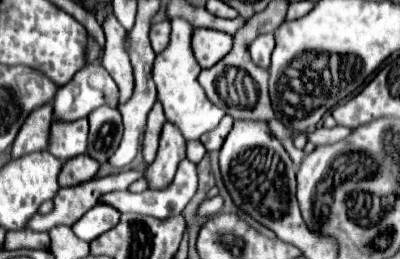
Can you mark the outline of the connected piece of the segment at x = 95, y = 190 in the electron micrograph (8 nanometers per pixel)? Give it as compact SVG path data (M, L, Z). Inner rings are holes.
M120 172L112 174L106 178L94 178L82 186L72 186L72 188L60 188L58 194L54 196L54 208L50 214L36 214L36 218L28 220L26 228L34 232L48 232L50 228L58 224L72 226L80 220L84 212L88 212L92 206L96 206L98 198L104 192L112 190L126 190L134 180L142 178L144 172Z

